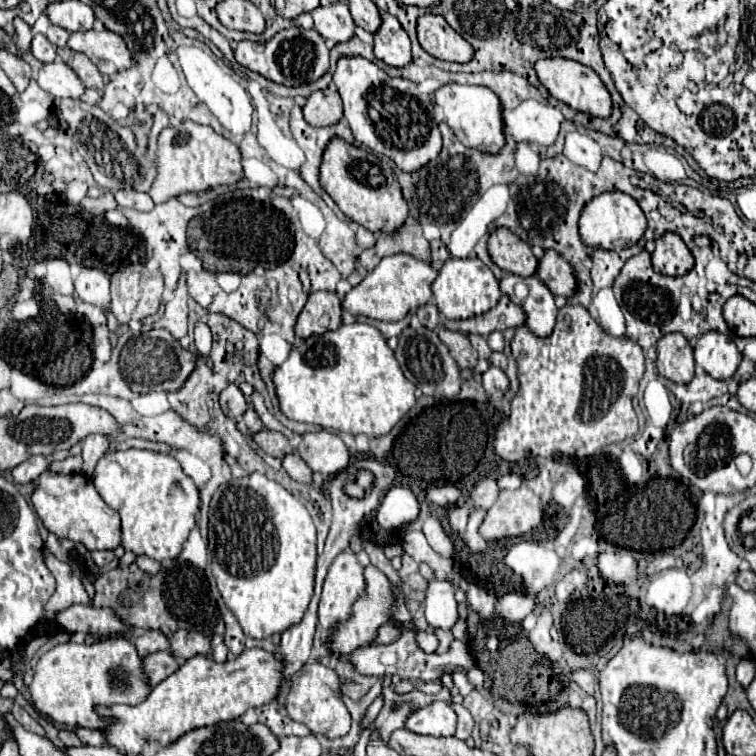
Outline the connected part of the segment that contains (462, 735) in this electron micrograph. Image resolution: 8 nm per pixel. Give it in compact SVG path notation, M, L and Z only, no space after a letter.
M451 704L451 706L456 710L456 714L458 714L458 730L456 730L456 738L460 738L460 740L470 738L472 728L474 728L472 714L460 704Z

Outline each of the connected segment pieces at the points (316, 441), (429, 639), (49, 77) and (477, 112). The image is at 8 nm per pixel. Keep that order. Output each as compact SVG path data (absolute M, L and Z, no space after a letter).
M326 430L304 434L298 446L298 454L312 468L312 472L326 476L336 476L348 466L350 460L344 442L336 434Z
M418 632L418 634L416 634L416 642L418 642L418 646L420 646L426 654L436 652L436 648L438 648L438 638L436 638L432 632Z
M60 58L50 64L44 64L36 80L40 88L52 94L54 98L80 98L86 90L76 72Z
M444 84L436 90L434 102L444 110L446 124L456 134L456 138L466 146L484 154L498 154L504 140L504 122L502 122L502 104L498 96L486 86L468 86L468 84Z

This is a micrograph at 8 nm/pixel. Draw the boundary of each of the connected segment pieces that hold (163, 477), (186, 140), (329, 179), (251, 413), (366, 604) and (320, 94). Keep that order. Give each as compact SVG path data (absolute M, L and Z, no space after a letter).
M136 448L108 452L98 460L96 470L92 474L92 484L96 486L104 502L120 514L124 550L130 550L136 556L144 554L158 562L166 558L176 558L180 554L182 544L186 542L190 530L196 526L196 512L200 510L200 496L192 478L182 472L182 466L172 456L152 452L152 450L136 450Z
M184 120L178 128L164 128L160 132L156 160L158 174L150 188L150 196L156 204L186 192L204 192L222 184L236 184L244 176L238 146L216 134L210 126L192 120Z
M342 138L330 140L324 152L320 166L320 184L350 220L362 224L370 232L396 234L408 218L408 204L402 196L390 162L380 156L376 160L374 154L358 150L356 146L348 146Z
M248 408L244 412L244 416L238 420L238 430L244 434L244 436L252 436L256 434L258 430L262 430L262 420L258 418L256 410L254 408Z
M368 566L364 570L364 576L366 576L366 594L356 600L352 616L346 622L338 624L336 632L332 634L334 640L330 644L330 654L336 654L338 658L346 658L352 650L370 644L374 640L374 636L376 636L378 626L384 624L384 622L390 622L390 606L392 606L390 580L378 568L374 568L374 566Z
M334 88L314 92L304 104L304 118L310 126L332 126L342 120L342 100Z

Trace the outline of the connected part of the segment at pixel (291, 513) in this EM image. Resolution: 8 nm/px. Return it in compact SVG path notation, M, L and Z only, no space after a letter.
M260 472L230 480L212 496L208 540L216 586L246 636L262 640L302 620L314 594L316 528L298 498Z

